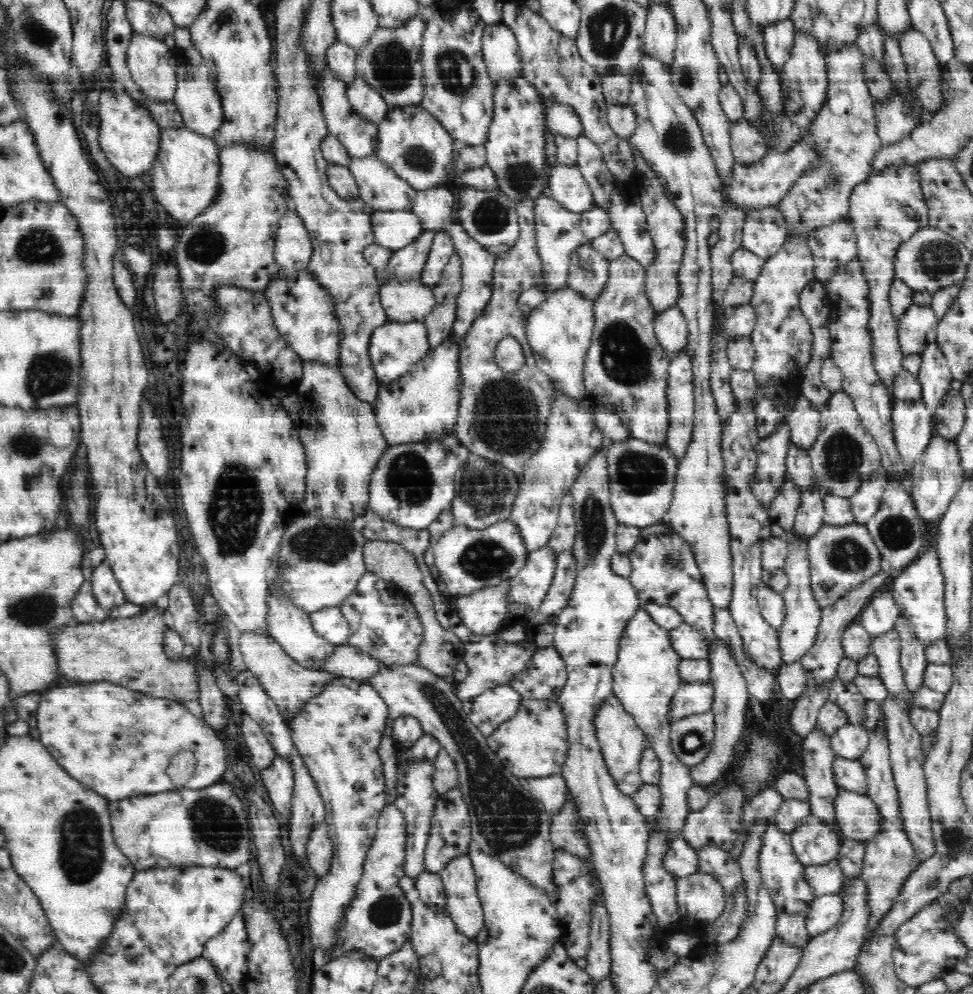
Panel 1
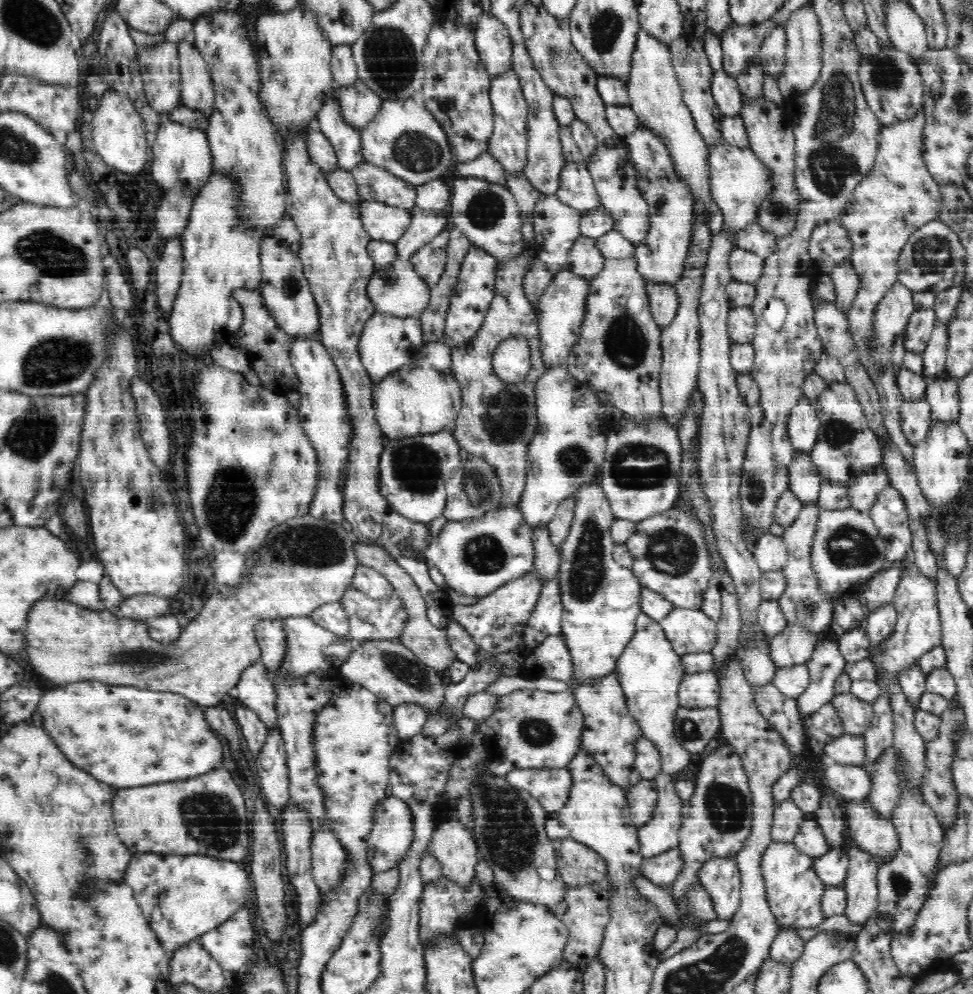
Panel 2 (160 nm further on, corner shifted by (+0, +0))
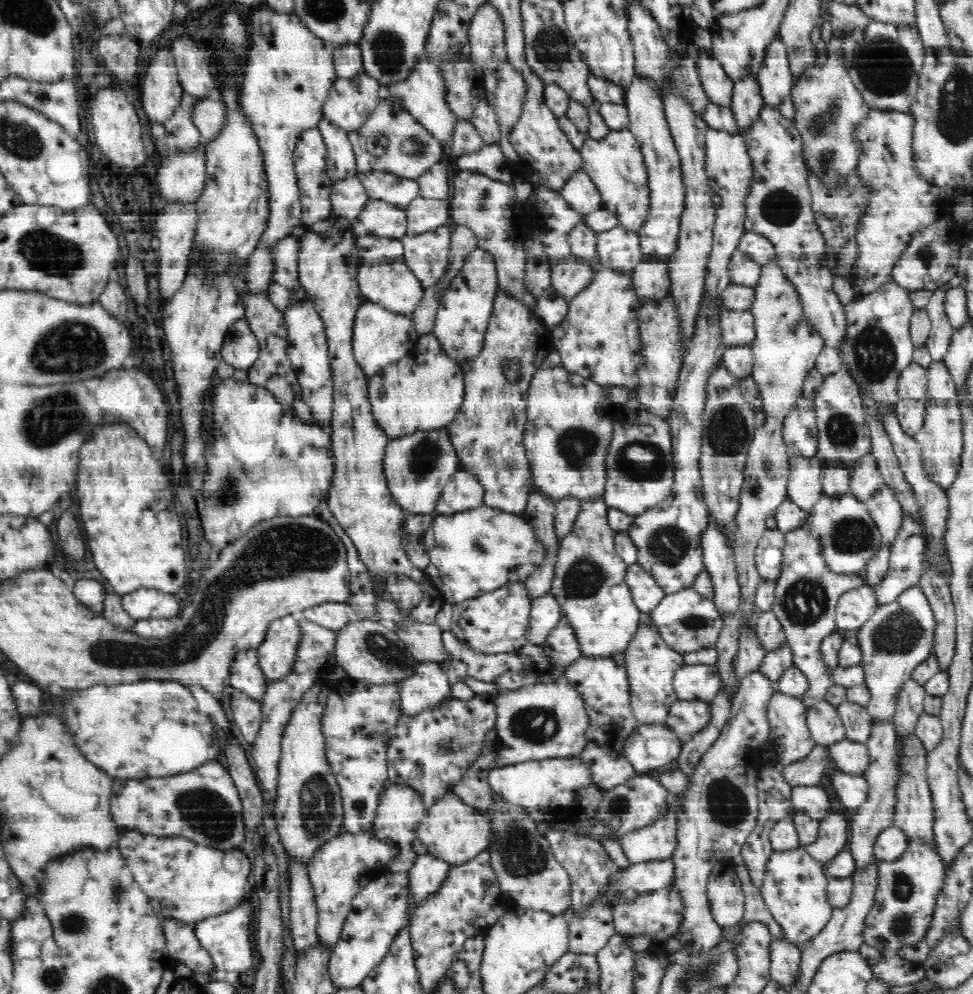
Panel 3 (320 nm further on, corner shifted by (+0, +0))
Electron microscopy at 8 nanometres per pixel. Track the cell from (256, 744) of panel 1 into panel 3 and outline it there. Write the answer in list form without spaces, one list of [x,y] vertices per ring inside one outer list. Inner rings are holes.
[[[231,689],[230,701],[238,730],[245,740],[252,744],[262,726],[261,702],[250,699],[244,692],[236,689]]]

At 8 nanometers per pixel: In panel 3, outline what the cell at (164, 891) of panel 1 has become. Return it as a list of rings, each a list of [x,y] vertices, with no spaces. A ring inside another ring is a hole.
[[[124,831],[119,844],[133,878],[155,903],[159,916],[188,926],[230,911],[244,900],[246,884],[251,882],[252,862],[241,849],[218,851],[184,837],[170,835],[161,839],[136,831]]]

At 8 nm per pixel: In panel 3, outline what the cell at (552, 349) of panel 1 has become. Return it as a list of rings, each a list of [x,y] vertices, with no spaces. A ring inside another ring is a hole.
[[[570,253],[552,266],[551,286],[568,302],[592,283],[595,272],[595,268],[582,264]]]

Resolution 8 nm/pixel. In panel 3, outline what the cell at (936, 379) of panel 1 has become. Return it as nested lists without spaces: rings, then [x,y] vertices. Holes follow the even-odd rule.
[[[956,280],[944,284],[931,294],[930,300],[926,303],[925,311],[931,320],[930,337],[924,346],[933,360],[943,361],[948,353],[955,328],[950,324],[948,315],[944,308],[946,292],[955,286]]]

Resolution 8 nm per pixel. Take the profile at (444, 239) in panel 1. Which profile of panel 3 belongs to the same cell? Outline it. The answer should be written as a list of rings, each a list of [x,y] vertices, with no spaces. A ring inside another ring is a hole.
[[[440,226],[432,232],[424,232],[418,236],[409,236],[406,234],[400,242],[403,245],[403,255],[401,260],[412,270],[412,273],[418,278],[418,281],[425,289],[438,284],[446,273],[451,250],[451,237],[454,228]]]

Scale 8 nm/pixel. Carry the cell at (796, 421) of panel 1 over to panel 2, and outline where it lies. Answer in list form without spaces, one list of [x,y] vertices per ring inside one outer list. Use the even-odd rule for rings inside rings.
[[[803,397],[791,410],[787,433],[796,452],[809,453],[815,445],[821,425],[816,409],[815,403]]]

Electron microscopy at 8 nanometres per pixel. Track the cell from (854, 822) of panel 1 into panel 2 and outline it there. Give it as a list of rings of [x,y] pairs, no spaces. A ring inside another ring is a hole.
[[[850,800],[844,802],[842,807],[847,812],[846,823],[848,838],[851,839],[851,843],[868,851],[873,857],[893,857],[897,853],[900,846],[898,832],[895,830],[895,826],[892,825],[891,820],[886,821],[886,819],[880,818],[879,812],[871,807],[871,801]]]

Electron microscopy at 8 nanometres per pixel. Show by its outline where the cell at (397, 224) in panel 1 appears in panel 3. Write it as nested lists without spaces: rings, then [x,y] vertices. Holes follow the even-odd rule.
[[[369,200],[352,225],[356,235],[374,235],[401,240],[407,234],[407,215],[403,207],[382,200]]]

